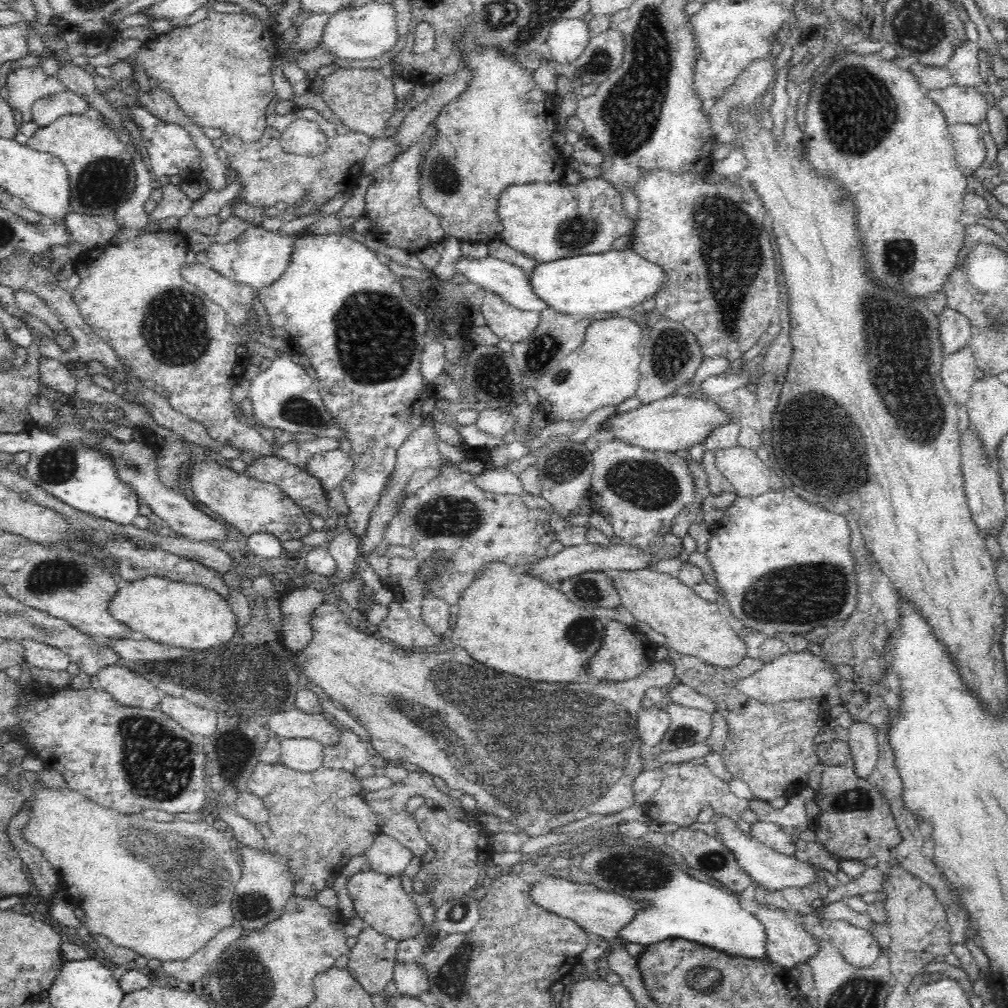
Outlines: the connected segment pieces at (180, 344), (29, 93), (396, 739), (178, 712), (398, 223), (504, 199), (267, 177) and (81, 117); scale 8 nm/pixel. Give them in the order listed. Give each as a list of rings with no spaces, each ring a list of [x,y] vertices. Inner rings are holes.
[[[158,230],[150,234],[133,234],[130,238],[122,240],[119,244],[108,244],[102,249],[83,250],[71,264],[74,267],[74,272],[81,279],[79,285],[72,290],[73,301],[78,305],[83,321],[99,338],[108,342],[108,345],[118,354],[118,359],[132,371],[134,376],[138,377],[142,382],[152,380],[157,385],[162,386],[169,394],[170,405],[179,412],[186,414],[190,419],[206,426],[210,436],[214,440],[222,444],[229,443],[230,446],[235,446],[246,452],[252,452],[255,456],[274,454],[275,449],[269,441],[269,435],[255,423],[250,423],[245,419],[239,419],[235,413],[234,407],[238,405],[232,400],[232,388],[243,380],[248,365],[247,350],[244,348],[246,339],[242,334],[241,328],[228,322],[227,312],[218,303],[214,302],[207,295],[203,295],[197,286],[192,285],[182,277],[180,268],[186,262],[185,256],[188,251],[185,235],[184,233],[180,233],[180,231]]]
[[[39,64],[33,67],[11,69],[6,75],[7,100],[10,108],[22,113],[22,122],[32,122],[32,106],[38,98],[62,92],[65,86],[58,76],[51,76],[42,71]]]
[[[323,602],[315,610],[315,620],[312,622],[313,637],[299,653],[297,657],[301,672],[310,683],[320,686],[322,690],[336,702],[339,707],[343,707],[349,714],[359,722],[359,724],[371,735],[371,744],[373,748],[388,761],[407,761],[418,765],[422,771],[426,771],[434,776],[440,776],[446,782],[446,786],[452,790],[461,790],[464,794],[470,794],[476,799],[476,810],[479,813],[498,816],[502,821],[508,822],[516,827],[522,826],[524,832],[529,838],[542,836],[542,834],[552,834],[560,826],[570,824],[570,822],[580,822],[586,816],[598,814],[600,818],[607,815],[620,813],[629,807],[637,806],[635,804],[634,783],[635,778],[642,774],[642,763],[645,757],[640,752],[642,738],[640,738],[637,727],[637,716],[641,710],[641,702],[644,692],[648,688],[662,688],[670,685],[674,678],[674,663],[668,657],[666,660],[657,661],[656,659],[650,667],[634,678],[628,678],[622,681],[598,680],[595,676],[588,676],[586,680],[574,684],[550,682],[530,682],[524,678],[508,676],[496,670],[490,670],[482,666],[480,662],[464,650],[462,647],[454,646],[444,652],[434,653],[432,649],[429,652],[418,653],[409,649],[395,647],[392,642],[382,638],[375,638],[373,634],[363,633],[355,627],[350,626],[346,609],[338,604],[328,604]]]
[[[165,694],[158,706],[172,720],[178,722],[192,734],[210,736],[216,730],[216,712],[198,706],[183,696],[170,696]]]
[[[432,120],[414,145],[398,154],[392,162],[376,168],[372,174],[372,184],[365,194],[366,217],[373,224],[370,232],[390,247],[416,253],[426,247],[435,247],[446,237],[438,216],[421,201],[423,160],[437,134],[438,126]]]
[[[603,176],[593,179],[583,178],[579,184],[556,181],[512,185],[503,190],[499,196],[497,211],[503,224],[500,239],[514,250],[532,256],[538,264],[612,250],[614,240],[630,234],[630,230],[635,227],[632,220],[626,216],[621,192]]]
[[[295,108],[285,116],[276,112],[266,117],[266,130],[258,142],[243,142],[240,138],[223,134],[218,142],[225,154],[224,160],[238,174],[242,189],[237,200],[252,205],[264,212],[273,213],[276,202],[285,202],[289,208],[288,217],[302,217],[318,214],[320,208],[335,194],[351,192],[361,178],[363,160],[371,145],[371,138],[358,131],[344,132],[328,121],[314,108]],[[306,119],[319,124],[328,140],[326,150],[319,155],[305,157],[288,153],[280,145],[281,135],[291,121]]]
[[[64,114],[48,126],[39,127],[28,140],[27,146],[32,150],[53,154],[62,159],[67,166],[71,188],[71,211],[92,216],[111,216],[122,202],[126,202],[134,194],[136,173],[132,155],[115,132],[100,120],[94,120],[86,114]]]

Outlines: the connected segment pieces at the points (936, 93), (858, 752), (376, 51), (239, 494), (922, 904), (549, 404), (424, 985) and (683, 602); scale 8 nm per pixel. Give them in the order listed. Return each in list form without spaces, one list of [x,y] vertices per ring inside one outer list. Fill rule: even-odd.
[[[954,84],[938,90],[929,90],[926,95],[942,109],[947,126],[978,125],[987,118],[988,102],[976,87],[960,87]]]
[[[853,721],[848,728],[848,743],[856,774],[860,778],[868,778],[879,758],[877,728],[869,722]]]
[[[368,2],[358,8],[348,8],[333,14],[326,23],[321,42],[333,51],[336,57],[348,60],[376,58],[395,48],[398,42],[396,10],[388,2]]]
[[[206,458],[194,463],[188,472],[190,489],[198,502],[206,505],[222,518],[222,522],[234,526],[242,535],[256,532],[269,532],[282,542],[300,540],[312,532],[310,517],[278,486],[258,481],[244,473],[222,467],[218,461]]]
[[[894,869],[893,873],[888,873],[883,892],[887,895],[883,903],[887,910],[886,925],[891,935],[887,957],[891,965],[892,980],[907,987],[914,976],[922,974],[926,964],[949,950],[950,925],[946,911],[932,888],[906,870]]]
[[[628,317],[592,321],[584,344],[566,356],[555,369],[531,382],[540,395],[539,409],[547,414],[546,418],[552,423],[583,421],[595,410],[618,407],[624,400],[635,396],[641,377],[639,365],[644,335],[643,328]]]
[[[418,959],[414,962],[395,963],[392,980],[398,994],[406,997],[418,998],[422,992],[431,992],[428,971]]]
[[[652,569],[618,570],[611,572],[612,585],[618,591],[621,606],[624,606],[638,621],[649,624],[656,632],[667,638],[670,648],[682,655],[697,656],[712,666],[734,666],[746,655],[746,641],[743,634],[735,632],[726,616],[718,609],[718,604],[702,598],[691,586],[680,582],[670,573],[655,572]]]

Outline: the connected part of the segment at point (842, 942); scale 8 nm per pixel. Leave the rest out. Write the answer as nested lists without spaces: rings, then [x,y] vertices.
[[[823,920],[820,924],[828,936],[826,940],[836,946],[850,965],[872,967],[881,955],[881,946],[870,931],[846,921]]]

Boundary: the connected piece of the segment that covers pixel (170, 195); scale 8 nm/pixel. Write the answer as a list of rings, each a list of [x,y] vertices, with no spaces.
[[[178,180],[162,186],[163,199],[157,203],[156,208],[148,214],[151,220],[158,221],[161,218],[178,218],[190,213],[193,200],[189,199],[178,187]]]

